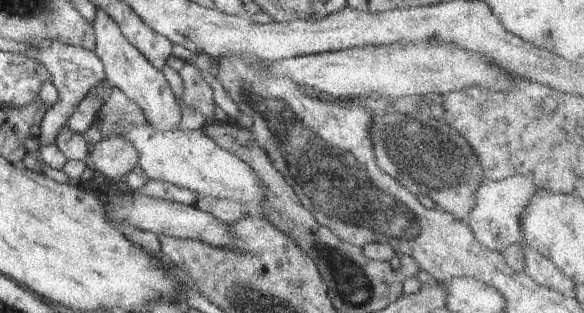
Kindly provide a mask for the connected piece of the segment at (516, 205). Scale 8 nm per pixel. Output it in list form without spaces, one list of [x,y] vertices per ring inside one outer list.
[[[514,175],[499,181],[482,181],[475,196],[475,205],[471,209],[466,224],[473,230],[474,236],[484,248],[503,254],[512,246],[524,242],[524,229],[520,217],[533,196],[539,190],[532,177]]]

